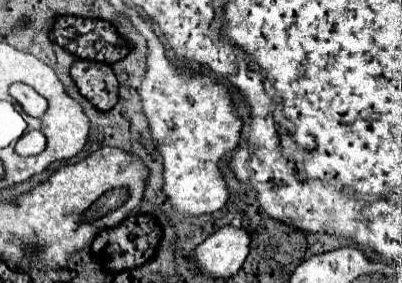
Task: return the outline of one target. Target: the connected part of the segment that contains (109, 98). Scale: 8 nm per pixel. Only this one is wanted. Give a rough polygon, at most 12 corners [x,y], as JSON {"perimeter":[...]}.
{"perimeter":[[77,60],[71,76],[101,112],[117,100],[117,78],[107,64]]}

